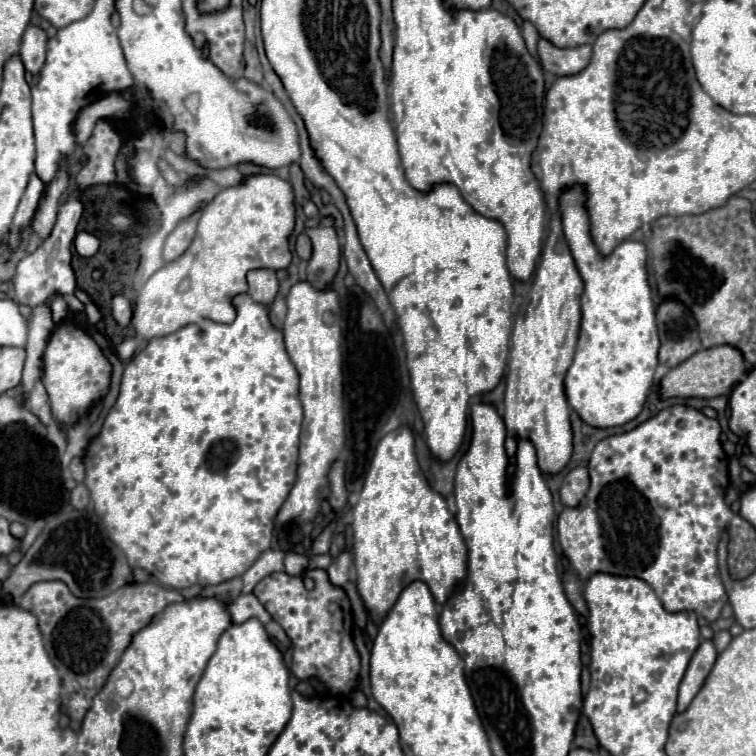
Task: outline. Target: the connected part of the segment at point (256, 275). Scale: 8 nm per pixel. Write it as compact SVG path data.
M268 268L250 270L246 274L246 282L248 282L248 294L256 302L272 304L272 298L276 298L278 294L278 278L274 270L268 270Z

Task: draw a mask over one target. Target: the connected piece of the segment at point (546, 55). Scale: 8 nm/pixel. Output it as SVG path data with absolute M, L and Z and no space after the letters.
M540 40L538 58L546 72L552 72L554 76L572 76L588 66L592 58L592 46L582 44L576 48L556 48L548 40Z

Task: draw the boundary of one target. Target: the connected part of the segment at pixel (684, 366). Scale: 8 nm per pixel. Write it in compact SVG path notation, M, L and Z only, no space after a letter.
M716 346L708 350L700 350L676 368L672 368L662 380L660 380L660 398L716 398L722 394L728 394L730 388L740 380L740 376L746 372L744 358L734 346Z

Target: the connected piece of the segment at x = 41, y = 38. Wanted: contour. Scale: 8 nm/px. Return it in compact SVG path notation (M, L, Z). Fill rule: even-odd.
M28 26L22 38L22 48L20 48L20 60L26 68L26 72L38 74L44 66L46 58L46 32L36 26Z

